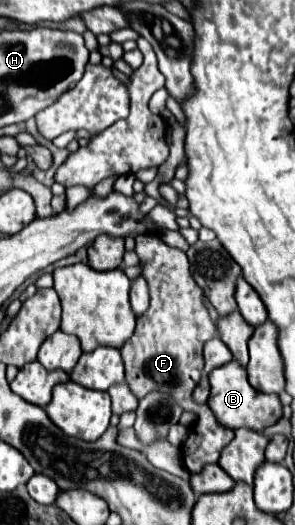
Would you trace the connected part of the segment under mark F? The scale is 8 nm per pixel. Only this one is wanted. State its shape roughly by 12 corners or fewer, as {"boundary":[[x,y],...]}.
{"boundary":[[135,241],[151,307],[121,347],[137,399],[191,391],[217,325],[187,255]]}

